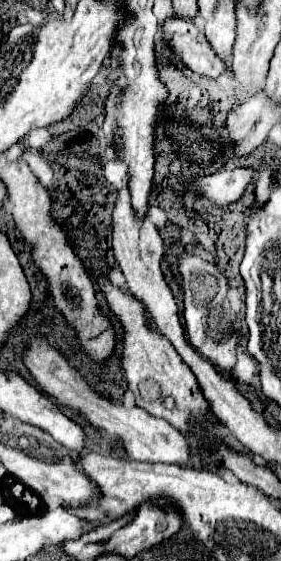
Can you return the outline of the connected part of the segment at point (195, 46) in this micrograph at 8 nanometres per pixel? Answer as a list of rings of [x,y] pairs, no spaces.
[[[167,16],[161,24],[163,42],[191,72],[207,78],[219,78],[225,72],[225,64],[215,56],[203,32],[177,16]]]

